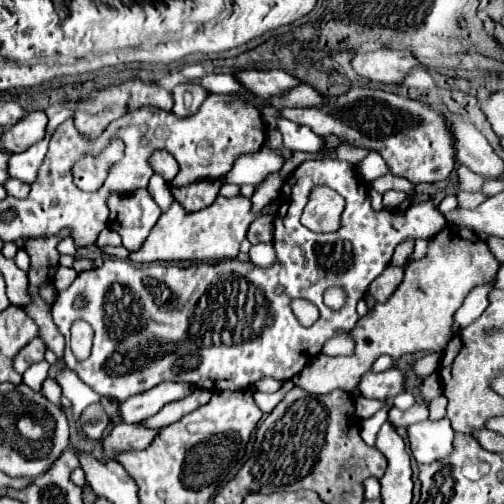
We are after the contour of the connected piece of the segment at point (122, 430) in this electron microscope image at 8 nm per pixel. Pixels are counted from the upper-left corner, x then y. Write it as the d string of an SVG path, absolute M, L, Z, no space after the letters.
M119 424L103 440L105 458L111 458L115 452L143 450L157 438L157 434L159 434L157 428L147 428L143 424Z

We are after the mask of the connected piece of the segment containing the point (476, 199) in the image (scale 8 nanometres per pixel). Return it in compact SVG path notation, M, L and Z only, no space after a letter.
M457 192L457 202L459 202L459 208L475 208L479 206L481 202L485 202L487 196L481 194L481 192Z

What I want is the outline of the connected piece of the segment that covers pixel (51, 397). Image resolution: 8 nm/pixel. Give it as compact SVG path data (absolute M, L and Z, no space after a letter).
M48 378L48 381L43 383L41 392L50 402L63 409L61 404L62 390L57 382Z

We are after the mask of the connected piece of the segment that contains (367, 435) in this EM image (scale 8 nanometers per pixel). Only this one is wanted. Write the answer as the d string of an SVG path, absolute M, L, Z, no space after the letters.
M387 402L387 406L385 406L383 410L375 412L371 418L363 420L363 424L361 424L361 438L365 440L367 446L375 446L375 436L377 436L379 428L383 426L383 422L387 420L387 412L389 412L389 408L391 408L391 404Z

